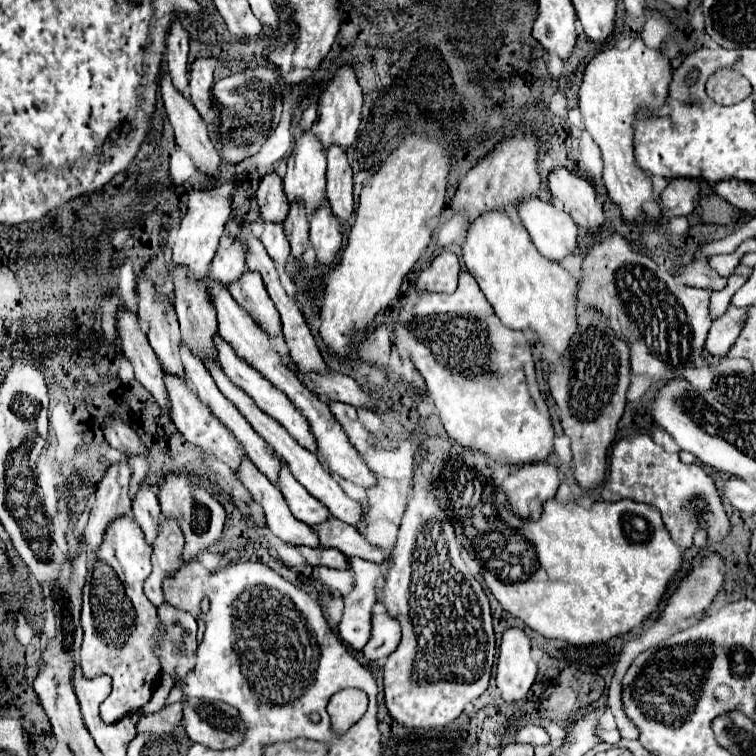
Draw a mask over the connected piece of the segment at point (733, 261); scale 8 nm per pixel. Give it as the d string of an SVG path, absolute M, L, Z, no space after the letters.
M740 245L731 254L711 256L711 258L709 258L709 266L711 266L711 268L713 268L713 270L715 270L715 272L719 274L719 276L723 276L723 278L729 278L729 276L733 274L733 270L735 270L735 266L739 264L739 258L742 258L743 255L745 255L746 253L750 253L750 252L751 250L747 252L747 248L743 248L743 246Z

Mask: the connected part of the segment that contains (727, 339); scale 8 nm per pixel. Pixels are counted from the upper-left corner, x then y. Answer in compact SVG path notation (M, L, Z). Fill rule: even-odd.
M729 306L727 312L713 322L705 340L705 350L711 356L723 356L735 344L743 328L743 322L745 322L745 308Z

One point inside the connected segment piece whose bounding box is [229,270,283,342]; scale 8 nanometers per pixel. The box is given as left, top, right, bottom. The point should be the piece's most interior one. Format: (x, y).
(249, 291)

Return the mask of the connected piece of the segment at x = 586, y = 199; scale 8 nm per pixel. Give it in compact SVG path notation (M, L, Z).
M557 166L549 172L547 180L553 200L559 200L581 228L589 232L603 228L603 208L595 198L595 188L587 180L573 176L565 166Z

